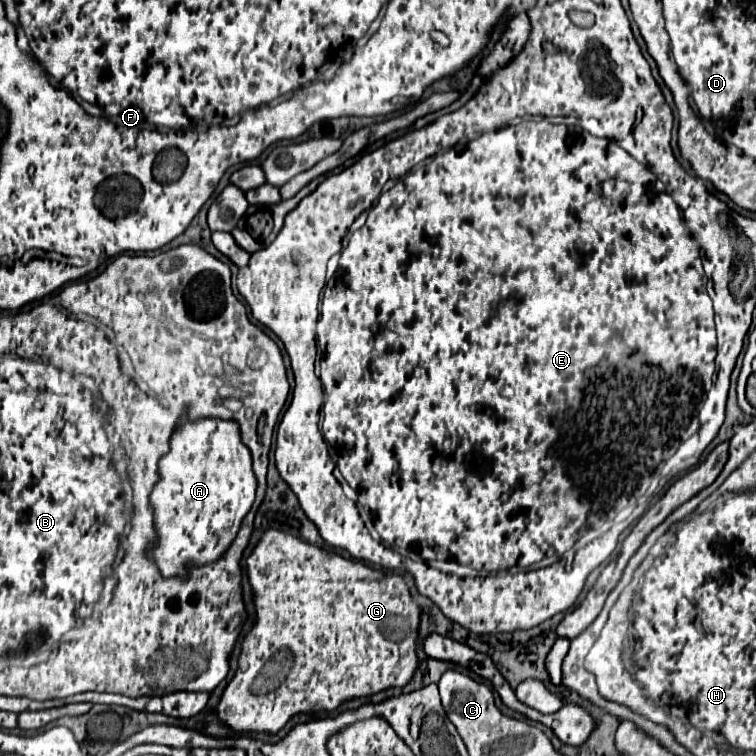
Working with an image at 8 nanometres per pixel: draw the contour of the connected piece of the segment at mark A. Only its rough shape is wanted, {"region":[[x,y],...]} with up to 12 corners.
{"region":[[182,417],[150,497],[162,575],[220,559],[250,511],[238,423]]}

